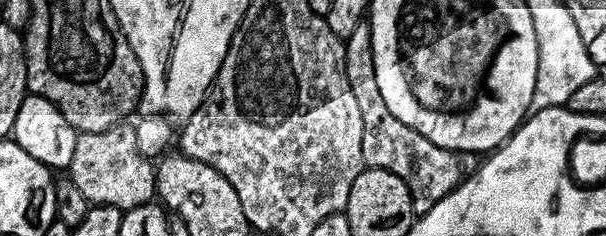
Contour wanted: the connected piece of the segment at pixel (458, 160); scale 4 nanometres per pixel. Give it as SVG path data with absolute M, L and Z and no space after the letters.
M368 23L355 26L351 38L345 41L345 73L347 82L359 100L359 115L363 117L363 162L367 168L391 170L395 178L403 178L413 199L413 211L424 214L447 194L451 194L479 167L475 152L460 152L443 146L435 146L431 138L423 138L419 130L411 130L407 122L399 122L383 102L383 94L375 82L375 58L371 46L371 30Z

